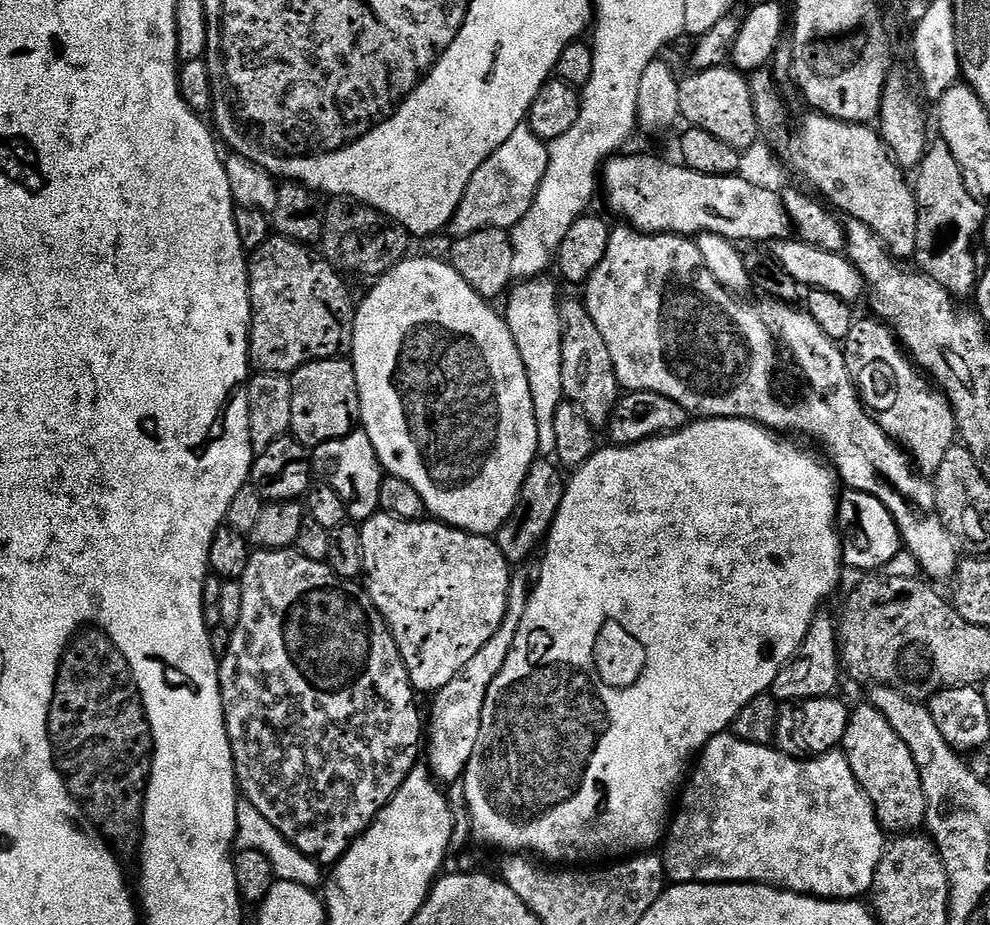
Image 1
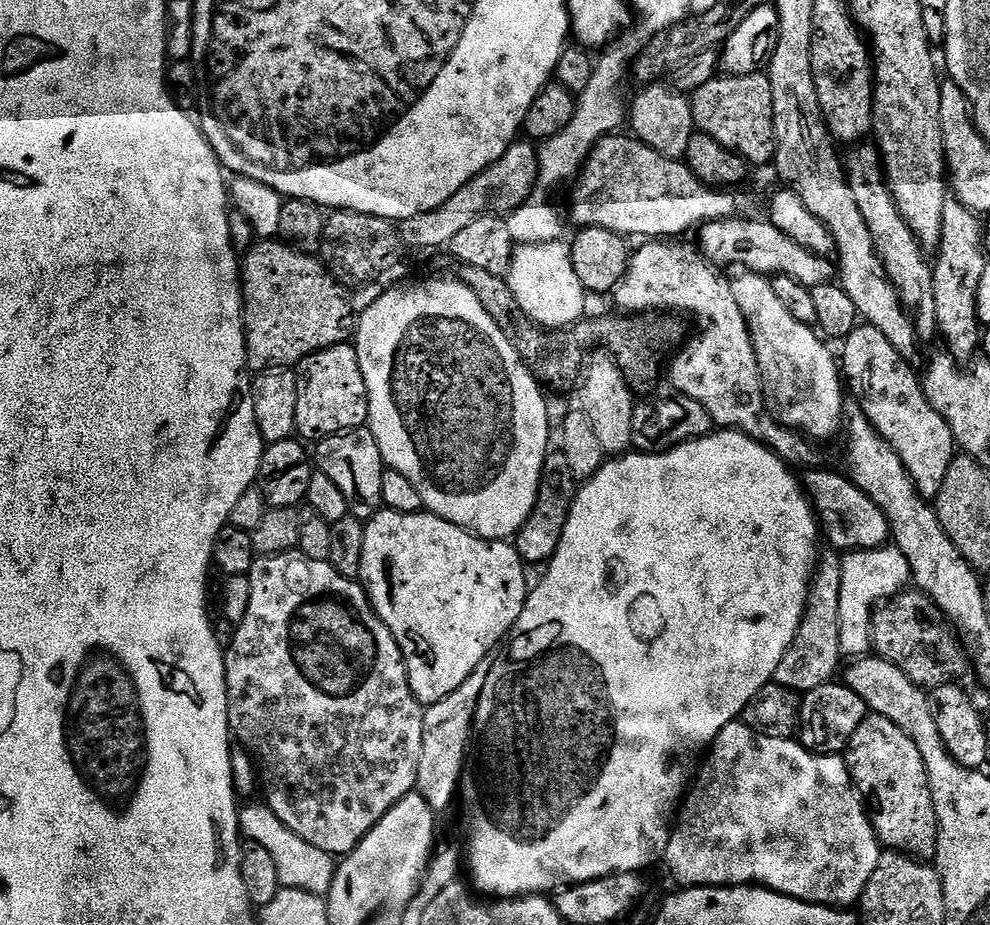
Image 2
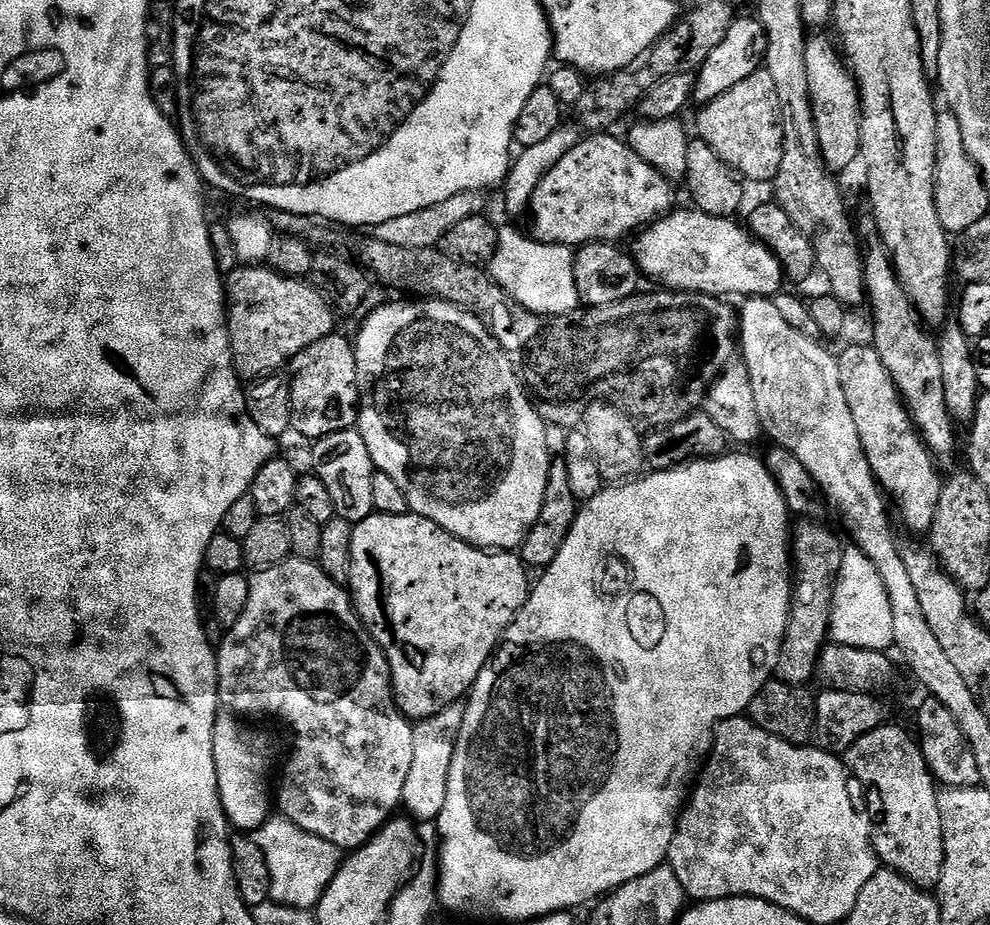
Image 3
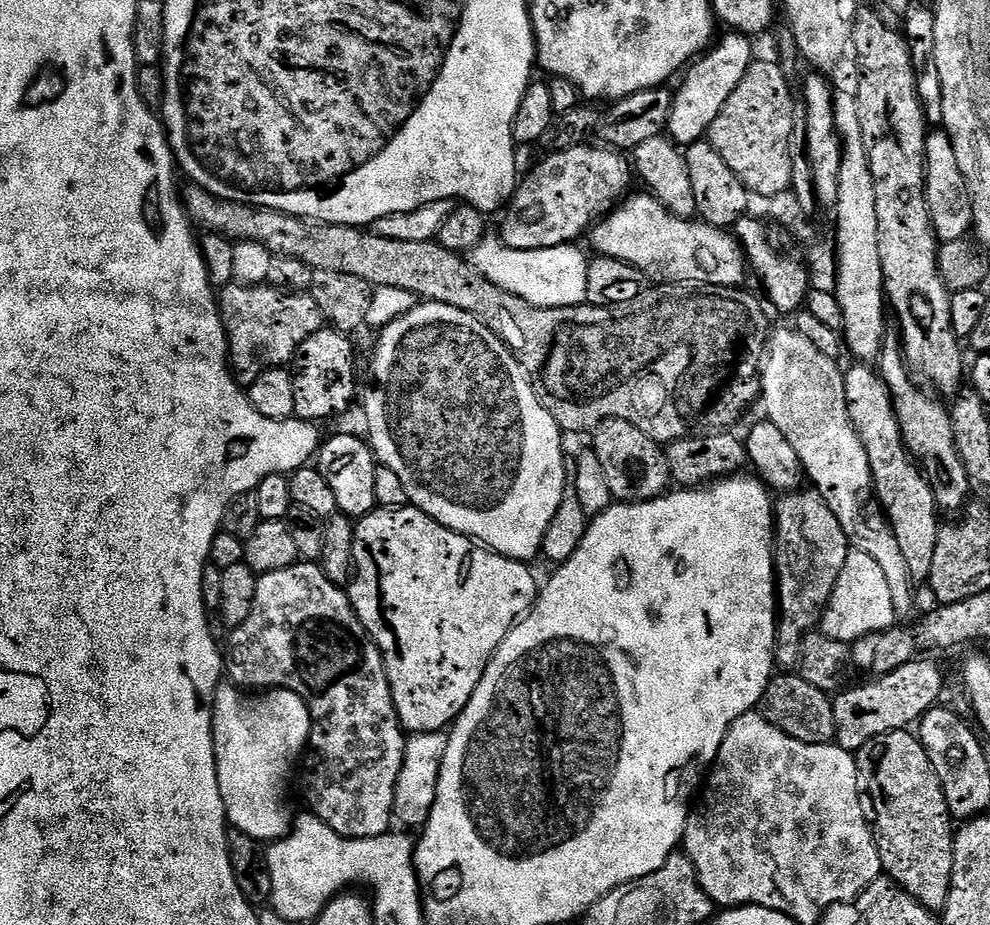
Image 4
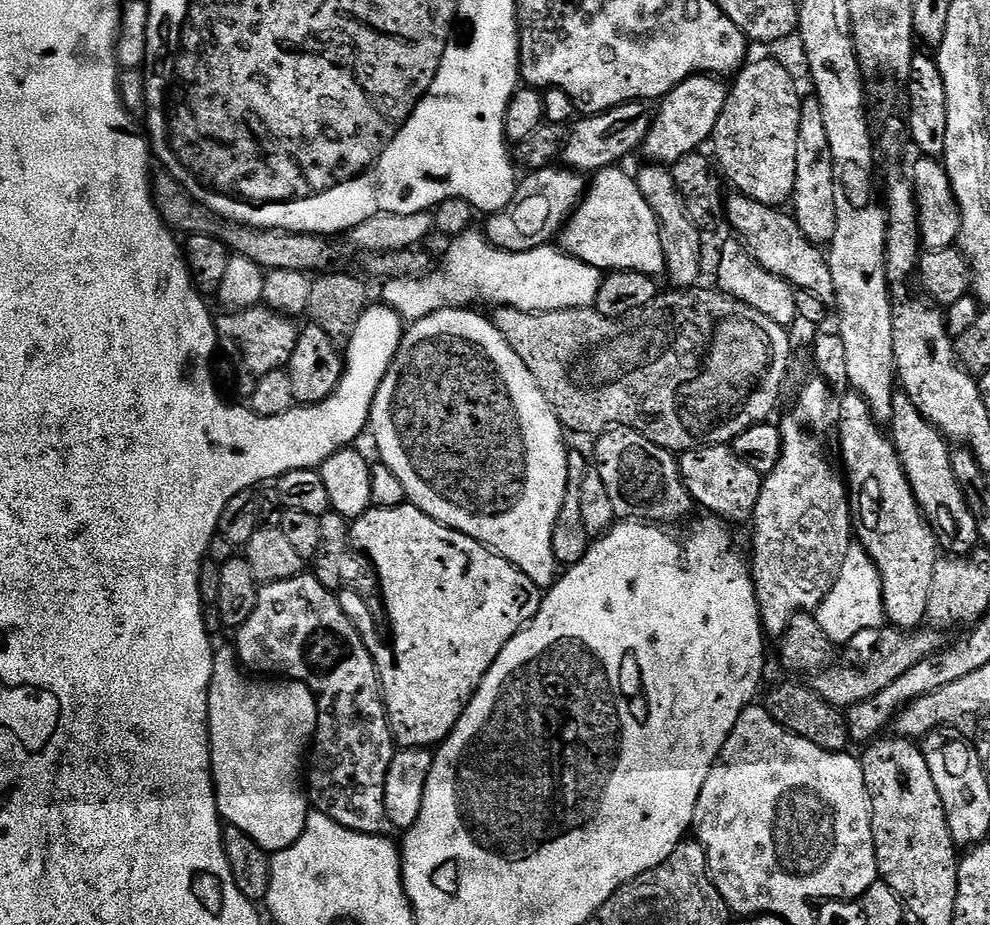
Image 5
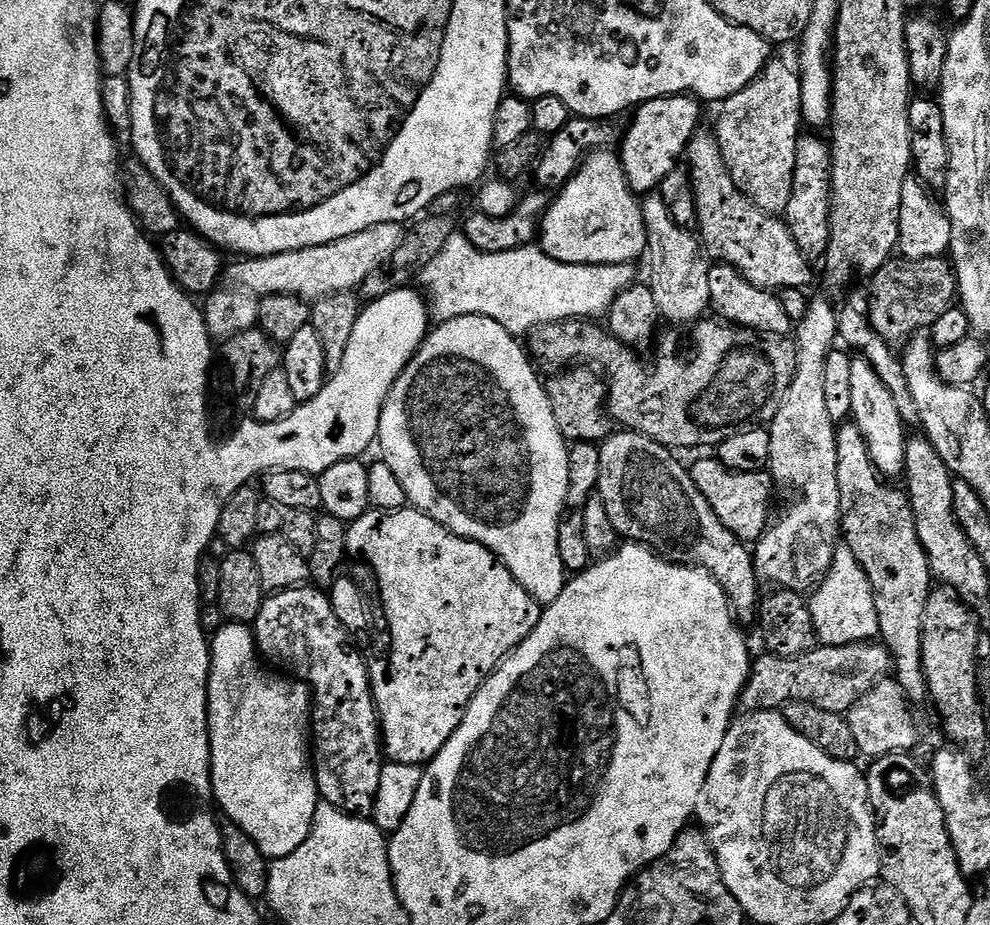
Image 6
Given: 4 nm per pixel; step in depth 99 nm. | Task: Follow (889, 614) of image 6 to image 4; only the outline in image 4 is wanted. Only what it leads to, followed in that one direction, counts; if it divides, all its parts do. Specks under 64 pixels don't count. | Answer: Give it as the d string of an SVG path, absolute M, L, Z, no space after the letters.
M856 362L853 365L852 369L844 372L846 406L850 412L850 422L870 462L875 499L878 504L880 500L884 507L883 515L892 527L894 538L898 538L898 547L906 558L911 579L916 582L927 581L930 566L934 566L934 546L942 527L936 499L919 464L908 454L898 418L894 414L890 390L885 386L884 379L875 367L867 363Z

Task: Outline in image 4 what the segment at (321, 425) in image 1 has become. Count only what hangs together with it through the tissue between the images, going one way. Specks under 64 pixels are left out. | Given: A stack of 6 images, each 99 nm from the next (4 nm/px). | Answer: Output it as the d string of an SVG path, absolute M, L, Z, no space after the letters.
M325 326L317 330L314 334L310 334L310 338L306 338L306 342L302 342L300 349L296 351L296 358L292 361L290 365L290 371L292 374L292 381L294 382L294 410L296 411L295 419L297 420L307 420L309 422L321 422L320 420L332 420L335 416L340 416L348 407L352 404L352 399L357 399L358 388L356 392L356 352L352 349L352 344L347 335L342 332L336 331L335 328L331 326Z

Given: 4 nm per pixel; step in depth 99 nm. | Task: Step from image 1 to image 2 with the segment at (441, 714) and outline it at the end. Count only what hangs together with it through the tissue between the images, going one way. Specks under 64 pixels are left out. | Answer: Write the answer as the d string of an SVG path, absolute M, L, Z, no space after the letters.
M487 663L479 664L474 670L474 674L470 674L470 678L466 678L466 682L462 682L462 686L458 686L458 690L454 690L454 694L446 694L446 698L442 698L442 702L434 702L423 709L420 757L416 759L414 788L421 799L437 814L443 814L457 799L460 790L460 775L464 773L464 757L468 755L472 738L472 719L476 717L476 703L482 692L482 686L486 684L488 669Z

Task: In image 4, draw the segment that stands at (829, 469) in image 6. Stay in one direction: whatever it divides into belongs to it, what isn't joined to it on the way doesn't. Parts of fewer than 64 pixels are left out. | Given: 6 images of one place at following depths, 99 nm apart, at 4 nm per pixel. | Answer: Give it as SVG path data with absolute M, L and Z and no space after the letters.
M814 490L781 495L774 504L774 563L776 565L776 650L774 660L781 669L799 665L802 642L806 634L817 631L828 609L834 586L846 566L850 545L838 518Z

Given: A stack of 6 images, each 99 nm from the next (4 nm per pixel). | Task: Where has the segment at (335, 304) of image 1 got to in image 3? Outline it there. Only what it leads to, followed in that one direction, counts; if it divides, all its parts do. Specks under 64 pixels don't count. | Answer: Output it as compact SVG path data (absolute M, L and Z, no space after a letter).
M241 266L227 273L224 290L228 310L228 337L232 343L232 361L236 367L236 375L251 382L261 376L276 374L283 366L291 365L292 360L306 346L318 342L322 338L333 335L337 331L337 313L328 302L328 297L315 283L304 278L284 276L281 272L267 266Z

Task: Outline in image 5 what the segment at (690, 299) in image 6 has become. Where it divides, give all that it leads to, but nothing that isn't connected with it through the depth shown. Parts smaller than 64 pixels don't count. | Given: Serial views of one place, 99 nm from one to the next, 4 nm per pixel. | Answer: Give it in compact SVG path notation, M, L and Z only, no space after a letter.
M645 163L645 168L640 173L635 173L634 179L638 190L642 190L642 198L650 202L650 210L654 210L654 218L660 227L662 250L664 251L664 267L666 280L676 290L695 288L700 280L700 236L702 230L692 221L678 188L674 186L674 178L667 167Z

